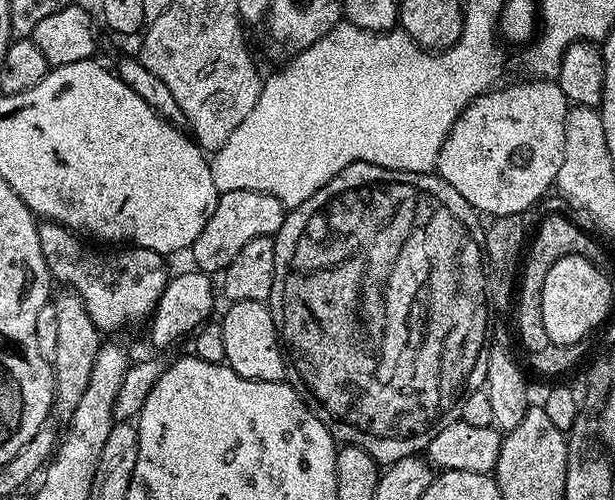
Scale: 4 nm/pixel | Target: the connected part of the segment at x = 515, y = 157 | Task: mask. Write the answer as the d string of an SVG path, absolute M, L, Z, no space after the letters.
M526 78L523 84L510 84L507 88L495 87L493 90L476 97L460 114L450 131L450 137L444 142L444 146L438 155L437 175L454 187L456 194L460 194L474 207L475 212L488 211L495 216L517 216L526 214L526 211L545 194L549 188L555 187L560 170L560 162L564 162L564 122L568 111L568 101L560 90L560 86L550 78Z

